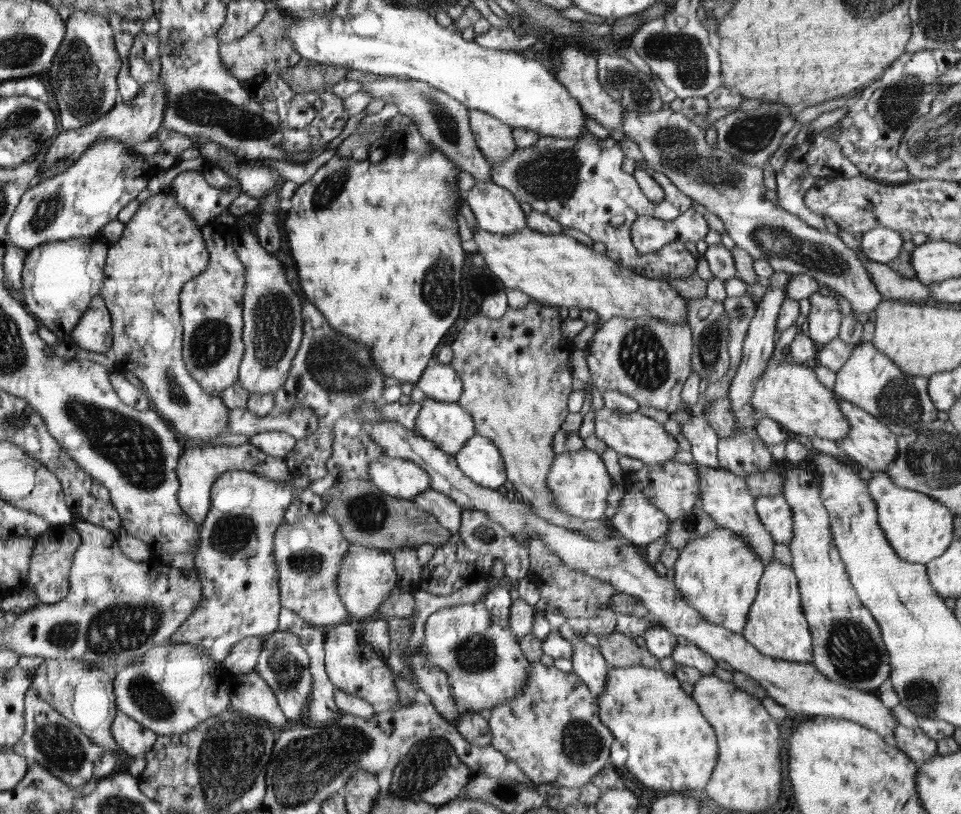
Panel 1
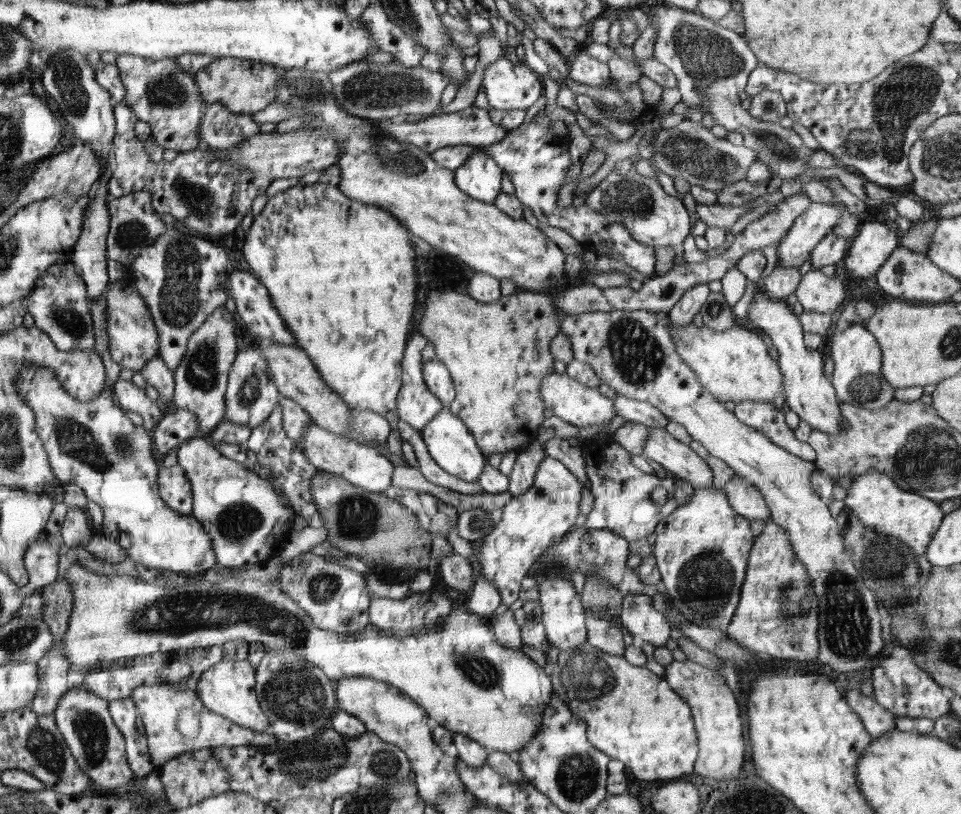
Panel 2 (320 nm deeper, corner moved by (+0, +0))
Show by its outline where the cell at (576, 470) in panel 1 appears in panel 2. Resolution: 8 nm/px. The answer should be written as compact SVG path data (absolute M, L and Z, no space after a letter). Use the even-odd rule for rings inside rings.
M554 455L544 457L536 469L530 490L513 497L504 506L500 522L492 524L491 531L478 542L479 549L475 554L477 564L472 563L476 578L483 575L498 589L502 610L518 600L520 582L539 556L574 526L581 514L580 492L583 488L584 484L580 484L579 478L560 459Z

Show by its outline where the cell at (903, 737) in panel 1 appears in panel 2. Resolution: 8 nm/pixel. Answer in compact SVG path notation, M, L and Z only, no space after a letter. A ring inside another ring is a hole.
M856 683L850 685L845 699L848 701L850 709L862 720L862 725L870 737L878 738L878 736L884 736L886 732L890 734L892 730L898 728L896 716L880 706L873 695L866 696L861 693Z

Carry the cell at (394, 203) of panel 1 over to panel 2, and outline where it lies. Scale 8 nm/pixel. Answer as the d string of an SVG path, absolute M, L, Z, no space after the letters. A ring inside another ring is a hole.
M322 180L310 185L294 185L293 187L276 193L270 197L260 212L254 216L253 224L248 230L246 241L242 252L244 259L250 266L250 272L253 272L261 284L264 284L276 311L283 318L287 329L293 332L299 348L307 352L310 361L320 373L320 377L334 391L338 392L342 400L351 408L351 410L360 412L361 410L371 410L382 415L389 423L391 430L396 430L398 414L396 414L397 396L401 392L401 386L404 382L402 375L405 370L402 369L402 360L404 360L405 346L409 339L410 331L414 331L414 322L416 322L416 304L420 306L420 298L416 296L416 290L420 292L420 283L416 278L416 252L412 252L412 240L408 238L408 229L400 225L399 220L393 217L391 212L378 208L373 204L364 204L350 198L337 187L333 180Z

